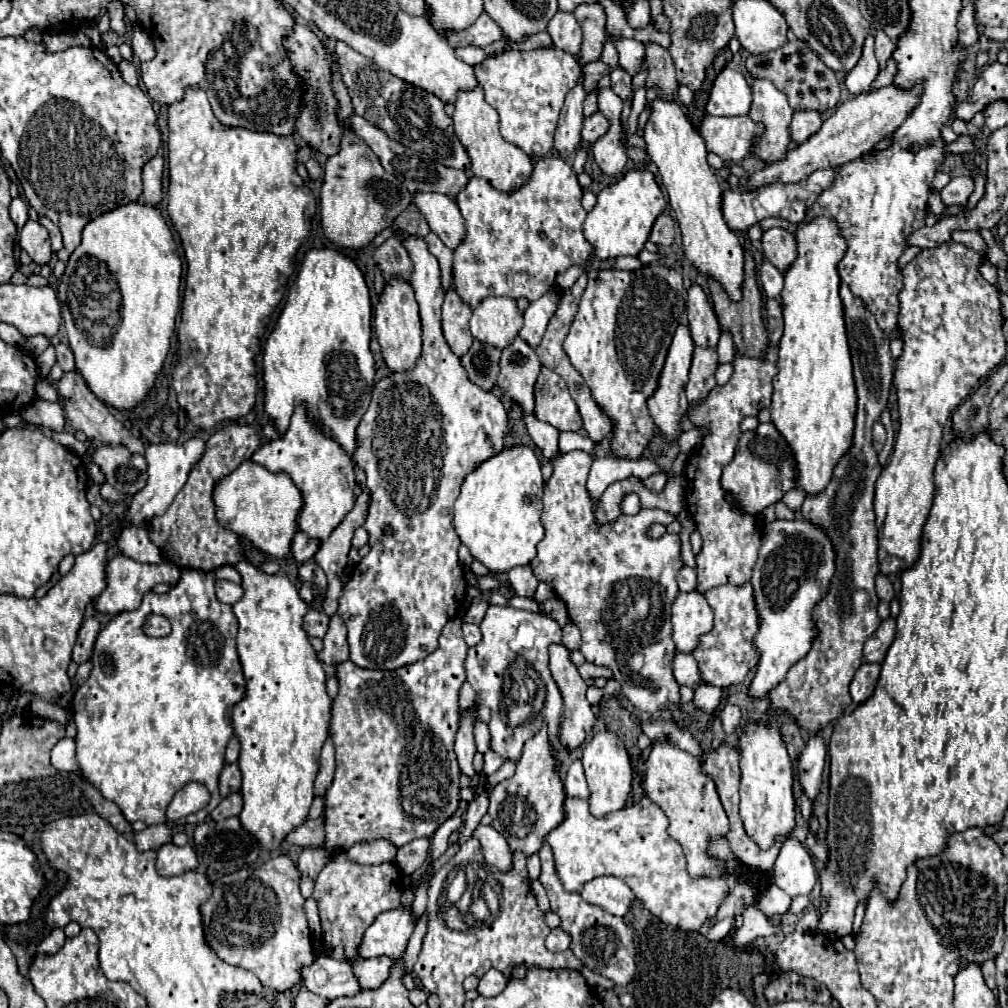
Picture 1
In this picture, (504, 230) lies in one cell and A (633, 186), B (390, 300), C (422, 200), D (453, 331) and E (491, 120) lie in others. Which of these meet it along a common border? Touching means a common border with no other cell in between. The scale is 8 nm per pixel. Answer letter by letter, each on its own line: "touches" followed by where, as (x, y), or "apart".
A: touches (583, 235)
B: apart
C: touches (463, 222)
D: touches (462, 297)
E: touches (499, 189)

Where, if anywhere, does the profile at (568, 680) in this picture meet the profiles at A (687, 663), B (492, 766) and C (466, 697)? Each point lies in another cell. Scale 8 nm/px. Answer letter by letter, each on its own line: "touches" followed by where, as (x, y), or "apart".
A: apart
B: apart
C: apart

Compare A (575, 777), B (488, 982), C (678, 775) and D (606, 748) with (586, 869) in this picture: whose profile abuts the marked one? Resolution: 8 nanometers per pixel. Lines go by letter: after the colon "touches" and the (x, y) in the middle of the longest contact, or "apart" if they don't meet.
A: touches (577, 797)
B: apart
C: touches (682, 848)
D: touches (607, 813)

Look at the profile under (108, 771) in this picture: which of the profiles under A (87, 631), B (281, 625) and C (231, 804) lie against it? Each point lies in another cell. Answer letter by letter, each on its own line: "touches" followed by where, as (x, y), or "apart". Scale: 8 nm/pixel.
A: touches (95, 641)
B: touches (241, 669)
C: touches (214, 808)

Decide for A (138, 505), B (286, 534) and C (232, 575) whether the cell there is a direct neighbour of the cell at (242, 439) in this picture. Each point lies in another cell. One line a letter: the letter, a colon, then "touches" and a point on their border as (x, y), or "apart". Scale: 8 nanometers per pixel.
A: touches (180, 488)
B: touches (216, 506)
C: touches (222, 566)

